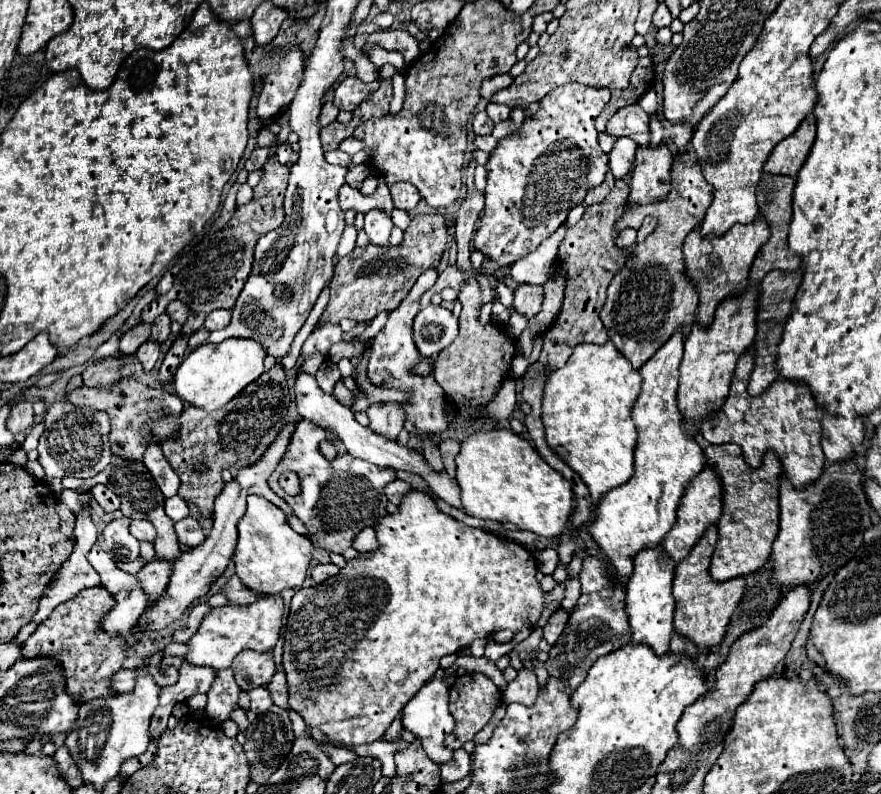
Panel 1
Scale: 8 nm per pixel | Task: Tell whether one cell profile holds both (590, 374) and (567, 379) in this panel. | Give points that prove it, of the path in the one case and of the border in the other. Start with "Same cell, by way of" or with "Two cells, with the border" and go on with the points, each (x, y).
Same cell, by way of (580, 376)

